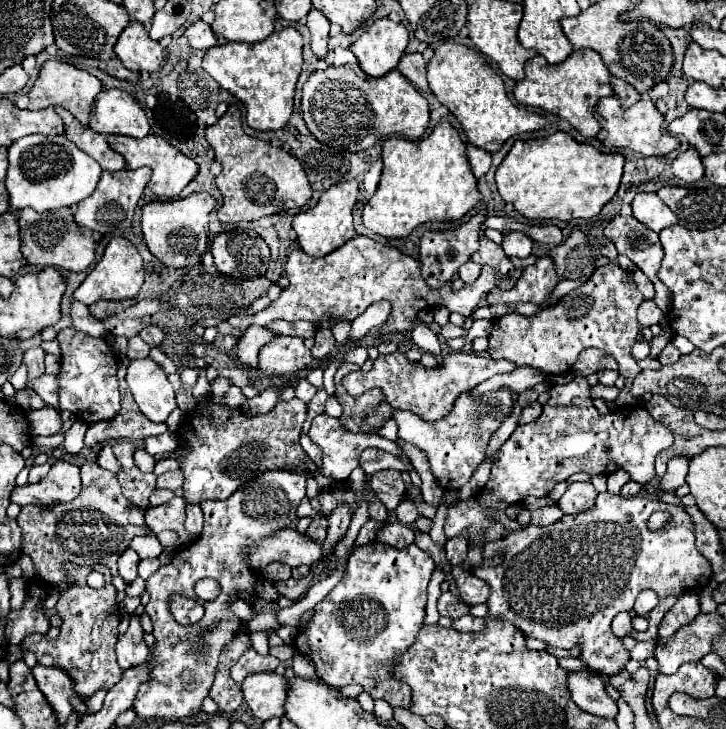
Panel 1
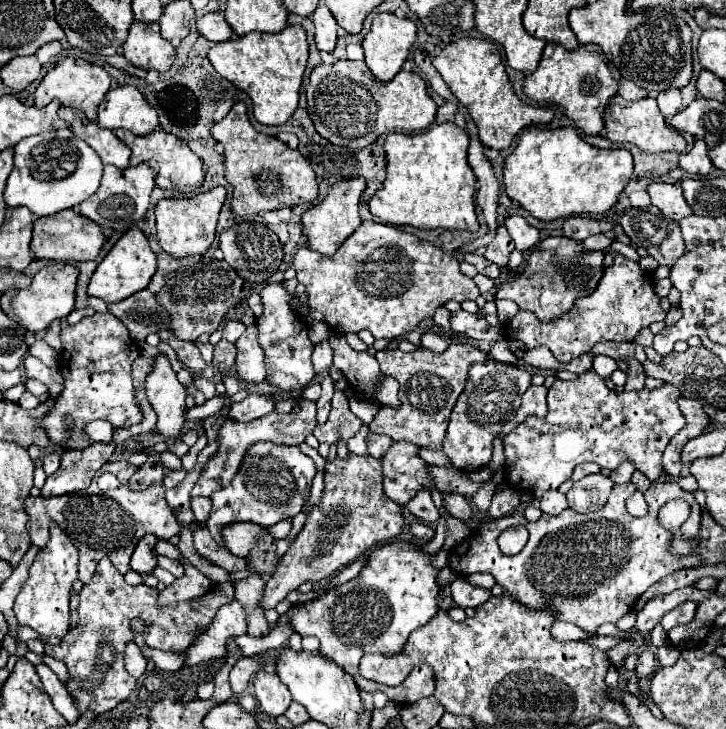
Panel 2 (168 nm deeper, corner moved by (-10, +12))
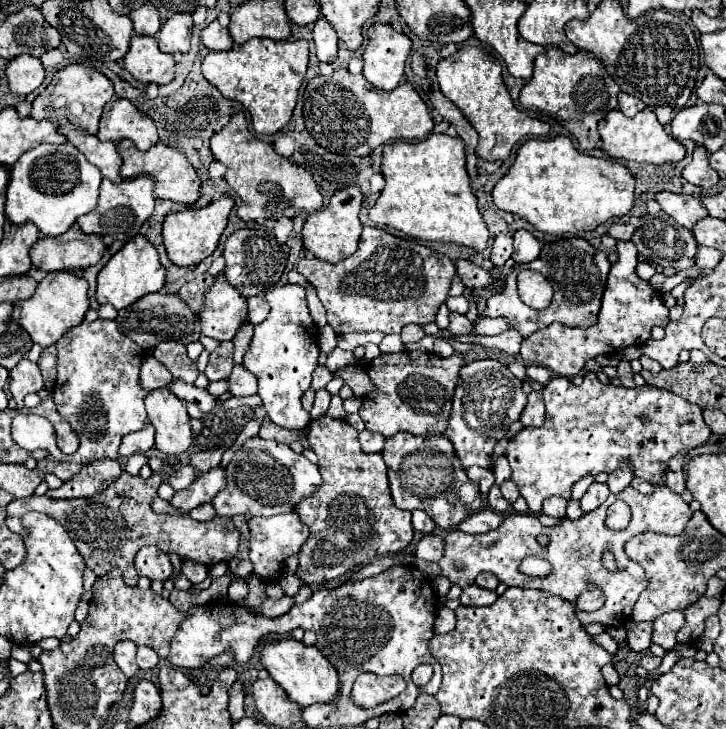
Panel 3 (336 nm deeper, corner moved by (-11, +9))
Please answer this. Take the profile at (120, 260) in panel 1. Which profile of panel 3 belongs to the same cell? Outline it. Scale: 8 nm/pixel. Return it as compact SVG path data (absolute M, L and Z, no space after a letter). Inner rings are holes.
M135 235L99 271L99 275L97 275L97 301L99 301L99 305L111 303L119 311L119 309L135 303L139 297L153 293L153 291L159 291L163 285L165 285L165 269L159 263L159 255L155 251L155 247L143 235Z

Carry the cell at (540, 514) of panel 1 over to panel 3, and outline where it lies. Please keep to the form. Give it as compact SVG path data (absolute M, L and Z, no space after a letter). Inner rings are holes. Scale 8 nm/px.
M549 497L545 503L543 503L543 513L549 515L549 517L555 517L555 519L561 519L565 515L565 507L567 507L567 501L563 501L561 497Z

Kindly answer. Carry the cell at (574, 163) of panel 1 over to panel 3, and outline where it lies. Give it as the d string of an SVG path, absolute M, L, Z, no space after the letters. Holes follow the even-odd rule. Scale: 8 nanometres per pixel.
M569 137L527 139L507 173L495 183L491 195L499 209L527 219L537 231L563 235L591 231L611 217L631 211L635 177L613 159L597 159L573 147Z

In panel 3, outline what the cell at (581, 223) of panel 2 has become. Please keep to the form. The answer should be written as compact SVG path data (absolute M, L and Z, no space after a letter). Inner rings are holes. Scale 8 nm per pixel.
M613 223L609 225L607 233L613 237L613 239L629 239L633 235L635 227L631 223Z

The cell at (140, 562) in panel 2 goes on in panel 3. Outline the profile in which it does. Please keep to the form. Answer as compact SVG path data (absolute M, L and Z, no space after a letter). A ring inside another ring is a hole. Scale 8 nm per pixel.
M143 547L139 549L139 553L135 555L135 569L139 575L149 577L151 581L167 581L173 573L173 565L167 557L167 553L159 551L159 547Z

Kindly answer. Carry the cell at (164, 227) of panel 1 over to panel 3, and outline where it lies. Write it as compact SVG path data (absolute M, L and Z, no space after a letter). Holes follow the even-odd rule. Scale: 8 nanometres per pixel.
M223 195L201 209L185 209L185 211L167 213L163 221L163 243L165 243L171 263L181 265L181 267L191 267L191 265L199 265L205 257L209 257L215 251L219 237L223 235L227 227L227 217L231 209L233 209L233 199Z

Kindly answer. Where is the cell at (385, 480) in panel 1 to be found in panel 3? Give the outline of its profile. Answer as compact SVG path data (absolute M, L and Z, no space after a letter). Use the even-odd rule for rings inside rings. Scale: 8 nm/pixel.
M397 433L387 439L381 451L387 463L389 487L395 501L395 507L415 511L423 509L443 531L453 531L463 519L475 513L481 505L481 493L475 483L471 483L461 463L453 453L453 445L445 435L411 435ZM463 487L463 495L461 495Z

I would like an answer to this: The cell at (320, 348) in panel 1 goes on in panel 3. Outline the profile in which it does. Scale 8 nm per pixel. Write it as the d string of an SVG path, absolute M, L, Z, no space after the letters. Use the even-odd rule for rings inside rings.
M319 365L315 371L313 371L313 383L311 383L311 387L317 391L317 389L323 389L329 381L331 381L331 377L333 377L333 373L325 367L325 365Z

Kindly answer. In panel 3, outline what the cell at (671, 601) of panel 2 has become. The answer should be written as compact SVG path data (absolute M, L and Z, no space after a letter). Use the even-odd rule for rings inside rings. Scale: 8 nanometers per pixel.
M643 621L635 623L633 629L629 631L629 647L631 651L645 651L651 645L651 631L653 631L653 621Z

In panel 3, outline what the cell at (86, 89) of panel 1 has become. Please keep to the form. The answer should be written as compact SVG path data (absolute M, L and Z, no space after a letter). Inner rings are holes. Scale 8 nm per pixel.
M67 65L53 75L53 81L39 93L33 101L31 117L33 119L49 119L55 125L75 123L83 127L87 133L95 135L101 119L103 105L113 97L113 83L99 71L85 65Z

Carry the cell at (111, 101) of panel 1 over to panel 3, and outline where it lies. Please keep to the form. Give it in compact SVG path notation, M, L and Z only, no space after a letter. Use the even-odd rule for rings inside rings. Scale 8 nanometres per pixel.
M117 99L111 103L109 119L105 119L105 127L99 127L97 137L115 143L131 139L141 151L151 149L159 141L155 121L143 115L129 99Z

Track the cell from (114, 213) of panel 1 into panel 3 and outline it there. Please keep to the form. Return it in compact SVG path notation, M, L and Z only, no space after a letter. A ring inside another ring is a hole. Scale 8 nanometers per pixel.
M139 175L135 179L123 179L119 185L111 183L109 179L103 179L101 189L99 189L99 203L95 211L81 215L77 219L77 225L85 233L93 235L111 235L115 239L127 241L139 233L139 227L149 219L153 213L153 185L155 181L149 175Z

